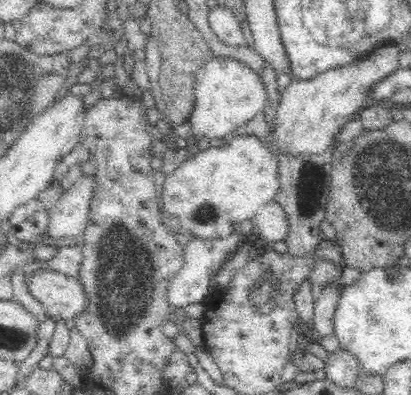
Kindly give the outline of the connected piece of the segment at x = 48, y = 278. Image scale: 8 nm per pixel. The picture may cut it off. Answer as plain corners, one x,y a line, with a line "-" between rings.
40,269
26,283
37,300
44,306
48,317
63,316
74,321
77,315
89,311
91,300
87,288
81,282
81,276
65,275
59,271

